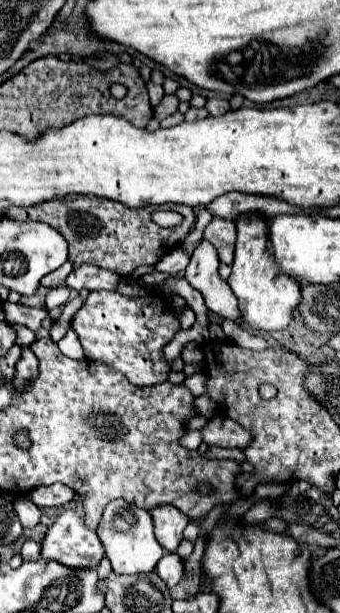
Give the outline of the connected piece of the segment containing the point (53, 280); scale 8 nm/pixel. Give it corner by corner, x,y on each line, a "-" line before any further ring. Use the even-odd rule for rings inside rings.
67,261
65,265
61,265
57,271
45,275
41,279
41,285
43,287
59,287
59,285
65,285
65,279
67,279
69,273
71,273
71,261

